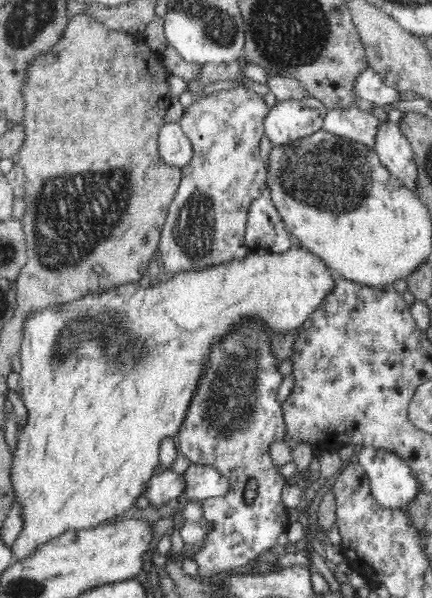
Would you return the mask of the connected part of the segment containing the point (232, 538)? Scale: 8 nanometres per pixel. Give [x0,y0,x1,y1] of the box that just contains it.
[178,322,290,580]

